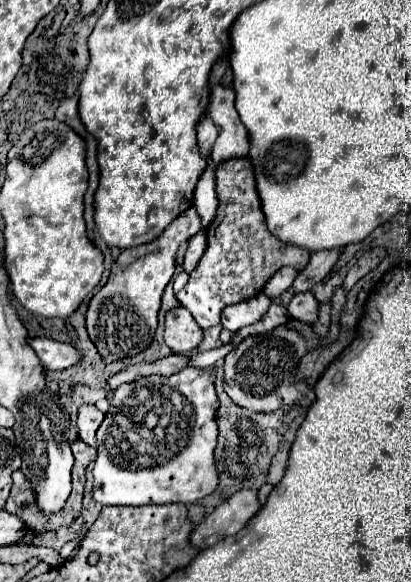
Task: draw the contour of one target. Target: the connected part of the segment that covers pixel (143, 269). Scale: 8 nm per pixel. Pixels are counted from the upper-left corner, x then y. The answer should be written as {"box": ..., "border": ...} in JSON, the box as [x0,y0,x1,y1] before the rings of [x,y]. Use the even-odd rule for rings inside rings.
{"box":[87,207,203,363],"border":[[[189,207],[177,217],[153,243],[139,249],[121,251],[111,267],[109,281],[91,299],[87,309],[87,331],[103,363],[113,363],[125,357],[135,357],[145,351],[157,329],[157,311],[161,307],[161,295],[175,273],[175,253],[181,243],[189,241],[203,229],[195,207]]]}

